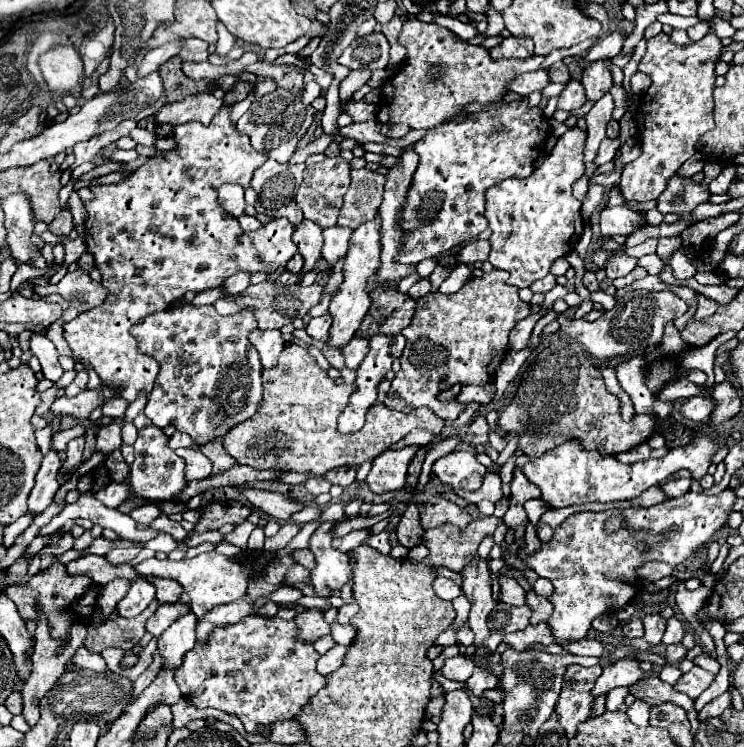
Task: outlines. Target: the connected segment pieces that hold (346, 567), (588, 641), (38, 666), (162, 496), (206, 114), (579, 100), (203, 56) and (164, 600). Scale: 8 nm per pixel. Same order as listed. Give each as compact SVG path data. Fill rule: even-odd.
M337 522L319 524L317 530L313 532L311 540L309 540L309 550L315 554L315 568L311 570L311 582L313 582L313 588L315 588L315 594L325 596L325 598L329 598L333 590L341 590L349 582L349 576L351 576L351 564L347 560L347 554L335 550L331 546L331 542L333 542L333 526L335 524Z
M585 638L579 642L571 642L563 646L569 654L579 654L579 656L601 656L603 654L603 644L593 638Z
M37 612L37 628L35 628L33 636L35 636L35 652L33 652L33 656L31 656L33 672L31 672L27 684L23 686L23 692L21 692L21 694L23 694L23 700L25 700L23 716L25 716L25 720L27 720L29 726L35 726L37 720L39 720L39 708L37 708L31 700L33 700L33 698L43 698L43 696L53 688L53 684L55 684L55 680L59 678L59 674L65 672L67 660L69 660L69 658L77 652L77 648L81 646L83 638L85 638L85 628L83 628L81 622L73 622L73 624L69 626L69 630L67 630L67 638L53 638L53 636L51 636L51 626L49 626L47 616L45 616L43 612ZM61 642L69 642L69 646L67 646L61 654L55 654L55 650L61 646Z
M145 426L139 430L137 442L135 442L135 462L131 464L129 482L131 492L145 500L171 500L185 488L185 462L169 448L169 436L157 428L157 426Z
M211 92L187 96L181 102L165 104L157 114L157 122L167 122L171 126L185 124L191 120L199 120L201 124L209 124L211 118L217 114L217 110L223 106L223 100L217 100Z
M571 80L571 82L567 84L567 88L565 88L565 92L559 96L557 108L571 112L571 110L581 108L585 102L587 102L587 96L585 96L585 92L583 92L583 84L579 84L577 80Z
M181 38L181 60L189 60L189 62L201 62L201 60L207 60L209 56L208 47L205 41L199 38Z
M147 576L145 580L149 580L155 588L157 588L157 596L155 600L159 604L175 604L179 602L179 596L181 596L181 586L173 580L163 580L163 578L155 578L155 576Z

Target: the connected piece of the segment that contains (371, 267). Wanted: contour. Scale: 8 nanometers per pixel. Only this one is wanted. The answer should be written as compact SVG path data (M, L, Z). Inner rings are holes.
M377 214L375 220L361 224L351 236L351 248L345 256L345 266L343 266L345 278L343 278L343 284L339 286L339 294L331 300L331 306L329 306L329 314L333 318L329 344L337 346L337 348L343 348L355 336L355 332L359 330L359 326L371 306L369 292L367 292L367 280L369 280L369 276L373 276L379 270L379 228L381 228L381 224L379 224L379 214Z

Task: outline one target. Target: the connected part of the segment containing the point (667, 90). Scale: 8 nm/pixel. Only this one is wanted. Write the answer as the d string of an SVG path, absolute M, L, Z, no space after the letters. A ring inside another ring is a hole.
M663 32L647 40L647 52L639 62L639 70L651 76L653 82L643 94L637 112L643 154L623 166L619 182L627 200L647 202L659 198L665 182L695 154L697 140L713 128L713 84L721 48L721 40L713 32L691 46L675 46Z

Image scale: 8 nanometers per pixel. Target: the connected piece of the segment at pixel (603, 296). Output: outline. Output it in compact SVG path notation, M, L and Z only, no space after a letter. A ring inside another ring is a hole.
M602 290L592 293L591 300L600 303L605 311L611 310L615 305L615 297Z

